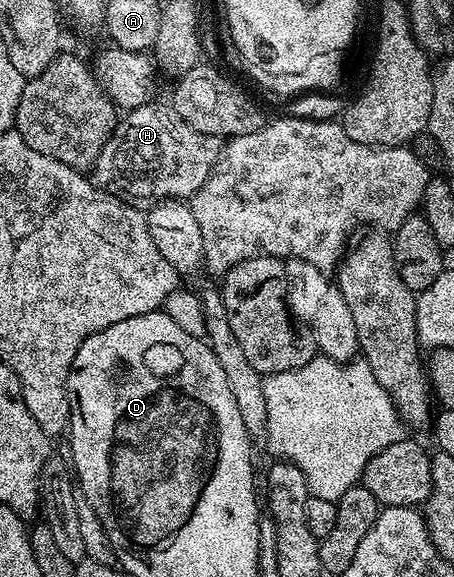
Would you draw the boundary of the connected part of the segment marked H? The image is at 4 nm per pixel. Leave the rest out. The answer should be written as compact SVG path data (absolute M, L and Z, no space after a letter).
M151 102L139 108L129 109L126 116L114 125L114 132L108 142L100 150L92 165L92 179L99 188L108 194L118 196L127 202L157 202L159 200L172 200L175 198L189 198L204 186L204 182L214 173L222 158L224 140L221 136L209 136L192 130L188 123L180 118L169 103L158 104Z

